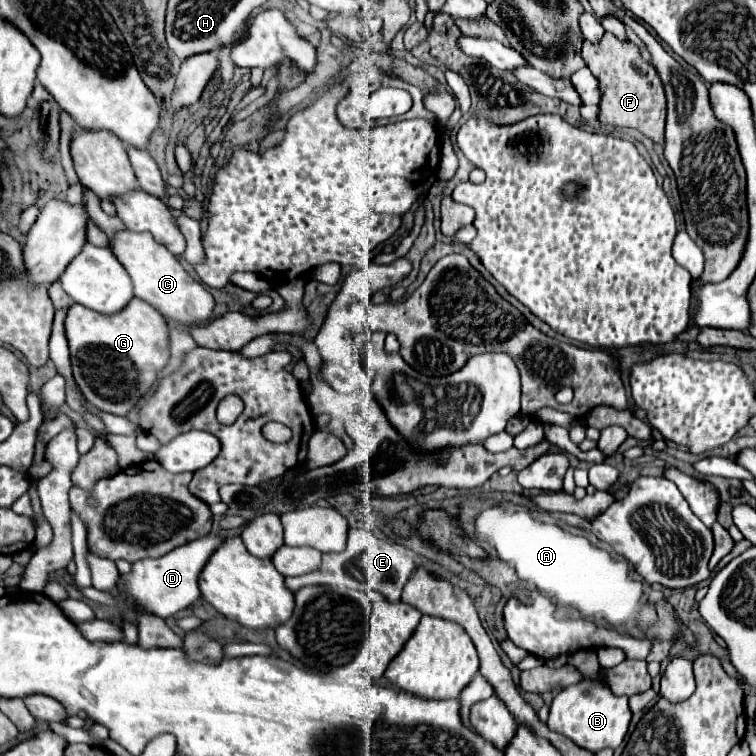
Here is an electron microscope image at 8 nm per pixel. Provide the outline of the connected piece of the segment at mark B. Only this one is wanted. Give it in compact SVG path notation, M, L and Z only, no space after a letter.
M582 680L574 686L564 688L550 704L548 728L568 736L580 748L598 752L602 748L618 748L630 728L632 712L626 696L616 696L608 684L596 680Z

